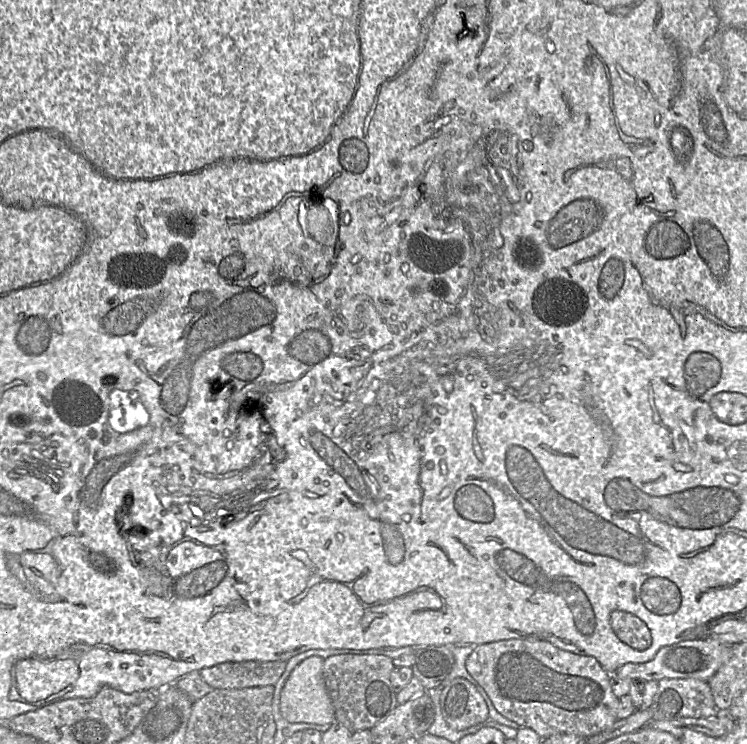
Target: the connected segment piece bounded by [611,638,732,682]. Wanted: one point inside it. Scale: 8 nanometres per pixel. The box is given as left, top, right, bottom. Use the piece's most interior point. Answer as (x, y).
(699, 659)

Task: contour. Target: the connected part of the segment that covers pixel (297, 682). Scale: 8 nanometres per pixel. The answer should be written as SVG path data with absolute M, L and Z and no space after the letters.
M311 656L293 669L282 689L279 703L280 713L288 722L332 725L336 721L334 706L323 677L323 664L322 657Z

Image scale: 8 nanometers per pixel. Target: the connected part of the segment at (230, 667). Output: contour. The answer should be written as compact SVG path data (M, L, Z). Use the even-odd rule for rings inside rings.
M245 661L220 663L199 672L213 689L243 689L274 686L285 669L285 661Z

